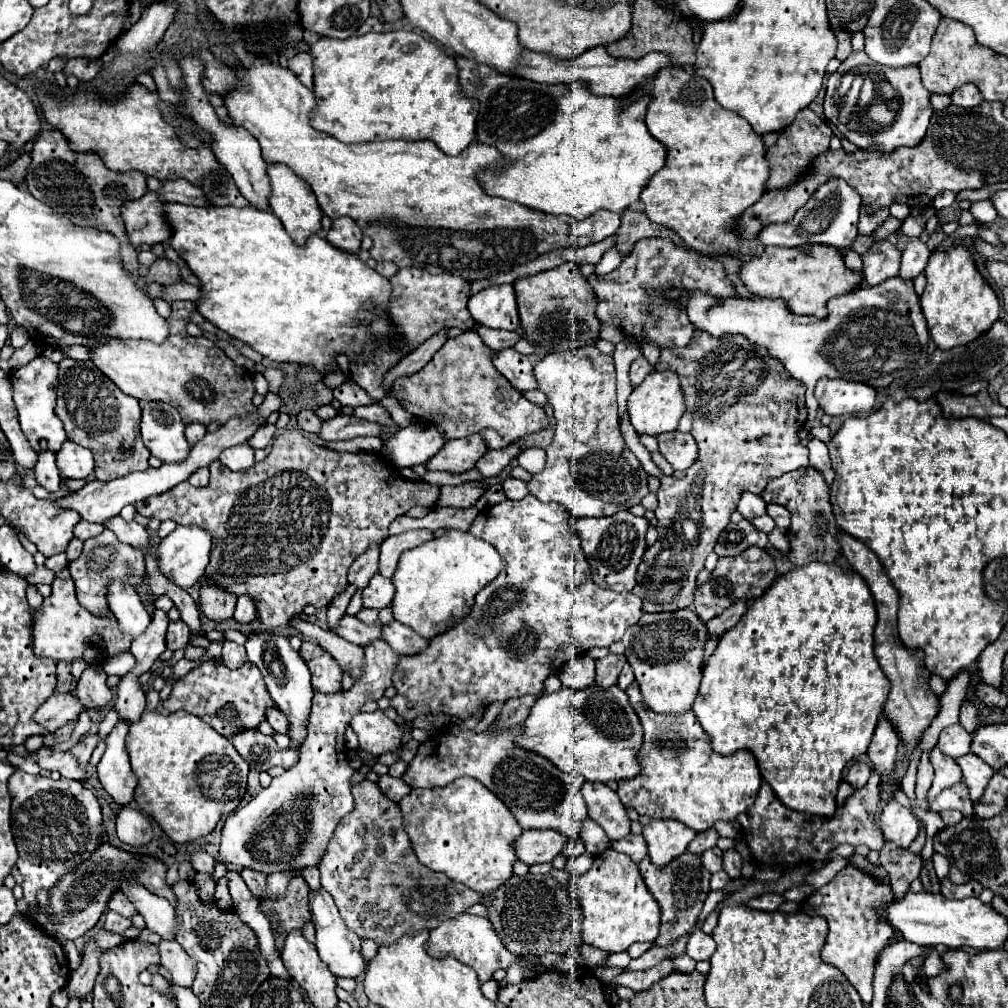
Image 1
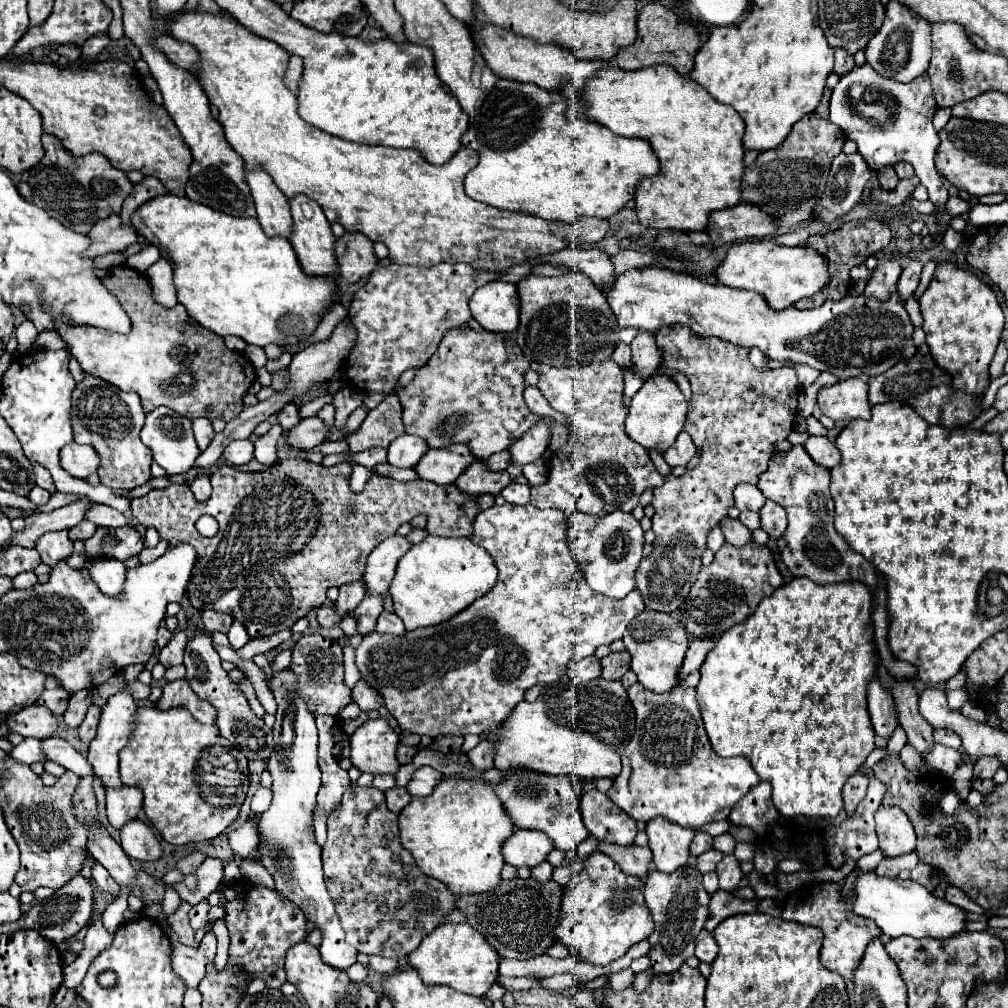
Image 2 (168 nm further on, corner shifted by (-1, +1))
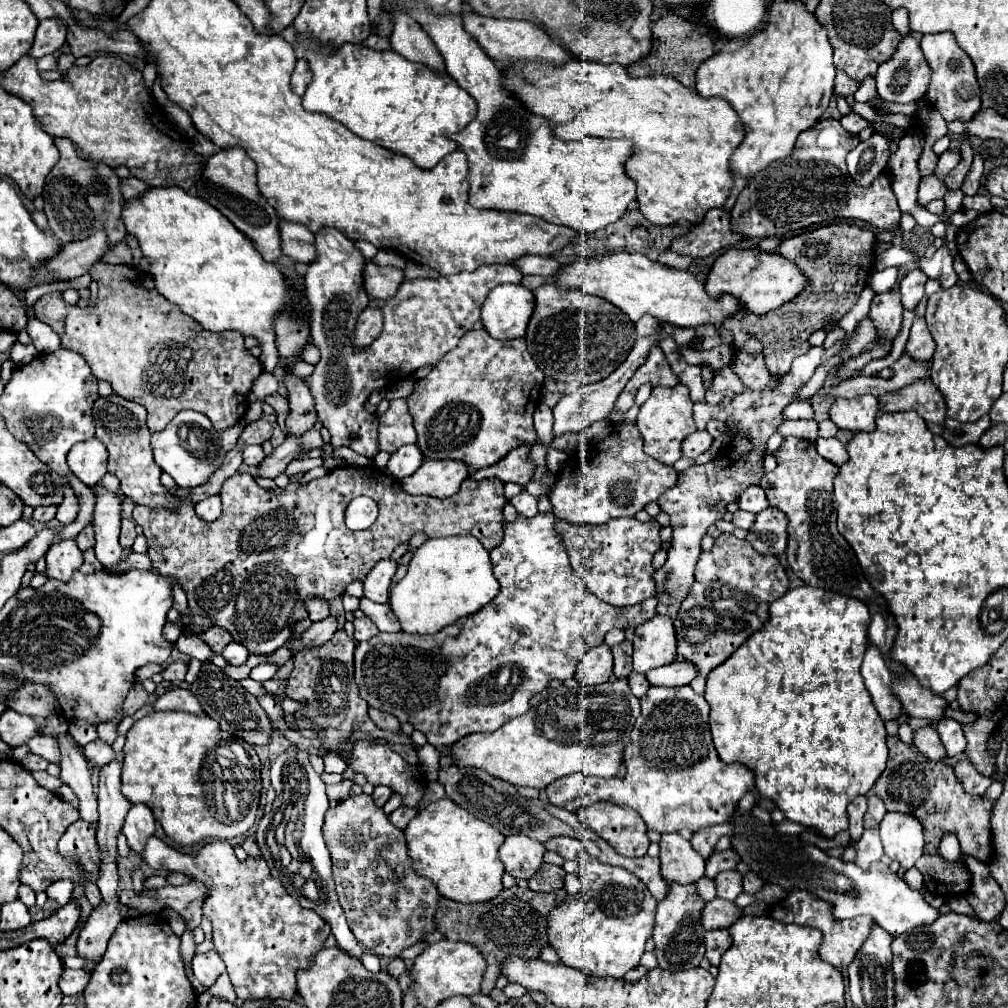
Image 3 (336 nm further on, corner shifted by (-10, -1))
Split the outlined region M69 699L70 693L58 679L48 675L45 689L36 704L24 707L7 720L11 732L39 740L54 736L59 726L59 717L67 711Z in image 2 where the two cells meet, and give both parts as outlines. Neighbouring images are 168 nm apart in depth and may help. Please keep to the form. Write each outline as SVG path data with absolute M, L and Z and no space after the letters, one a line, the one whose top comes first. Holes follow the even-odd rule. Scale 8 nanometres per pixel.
M48 675L45 681L45 689L36 704L48 707L56 716L61 717L67 711L70 693L61 686L58 679Z
M33 704L9 717L7 723L12 733L42 740L54 736L59 726L59 717L46 705Z

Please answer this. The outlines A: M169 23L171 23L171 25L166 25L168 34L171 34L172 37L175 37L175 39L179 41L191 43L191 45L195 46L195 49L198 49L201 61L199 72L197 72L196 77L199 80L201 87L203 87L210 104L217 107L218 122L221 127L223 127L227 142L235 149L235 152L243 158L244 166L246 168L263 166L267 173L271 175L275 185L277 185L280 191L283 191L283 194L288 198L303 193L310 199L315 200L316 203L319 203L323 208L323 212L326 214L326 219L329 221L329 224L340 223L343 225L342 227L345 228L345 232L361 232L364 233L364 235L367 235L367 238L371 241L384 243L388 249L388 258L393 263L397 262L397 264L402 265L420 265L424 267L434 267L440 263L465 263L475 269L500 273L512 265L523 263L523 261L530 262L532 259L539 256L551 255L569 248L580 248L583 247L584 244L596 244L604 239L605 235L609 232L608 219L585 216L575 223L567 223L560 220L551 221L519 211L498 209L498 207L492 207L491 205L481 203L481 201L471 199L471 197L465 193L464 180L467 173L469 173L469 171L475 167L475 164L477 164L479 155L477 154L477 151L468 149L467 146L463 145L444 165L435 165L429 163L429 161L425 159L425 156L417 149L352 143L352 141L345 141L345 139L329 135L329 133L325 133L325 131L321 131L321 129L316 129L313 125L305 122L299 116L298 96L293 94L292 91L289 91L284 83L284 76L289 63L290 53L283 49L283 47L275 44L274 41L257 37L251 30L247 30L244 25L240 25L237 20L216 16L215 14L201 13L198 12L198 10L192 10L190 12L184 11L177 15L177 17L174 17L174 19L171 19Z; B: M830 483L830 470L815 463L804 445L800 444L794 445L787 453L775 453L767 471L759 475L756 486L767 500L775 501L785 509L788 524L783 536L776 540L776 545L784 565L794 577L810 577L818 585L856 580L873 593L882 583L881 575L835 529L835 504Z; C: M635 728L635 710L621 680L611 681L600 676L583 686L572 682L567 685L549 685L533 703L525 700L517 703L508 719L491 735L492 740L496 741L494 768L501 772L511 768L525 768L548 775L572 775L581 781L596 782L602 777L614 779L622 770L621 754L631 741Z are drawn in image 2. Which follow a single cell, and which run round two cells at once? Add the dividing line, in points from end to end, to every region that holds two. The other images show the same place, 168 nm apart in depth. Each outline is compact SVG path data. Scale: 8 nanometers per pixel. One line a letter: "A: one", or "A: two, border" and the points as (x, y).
A: one
B: one
C: one

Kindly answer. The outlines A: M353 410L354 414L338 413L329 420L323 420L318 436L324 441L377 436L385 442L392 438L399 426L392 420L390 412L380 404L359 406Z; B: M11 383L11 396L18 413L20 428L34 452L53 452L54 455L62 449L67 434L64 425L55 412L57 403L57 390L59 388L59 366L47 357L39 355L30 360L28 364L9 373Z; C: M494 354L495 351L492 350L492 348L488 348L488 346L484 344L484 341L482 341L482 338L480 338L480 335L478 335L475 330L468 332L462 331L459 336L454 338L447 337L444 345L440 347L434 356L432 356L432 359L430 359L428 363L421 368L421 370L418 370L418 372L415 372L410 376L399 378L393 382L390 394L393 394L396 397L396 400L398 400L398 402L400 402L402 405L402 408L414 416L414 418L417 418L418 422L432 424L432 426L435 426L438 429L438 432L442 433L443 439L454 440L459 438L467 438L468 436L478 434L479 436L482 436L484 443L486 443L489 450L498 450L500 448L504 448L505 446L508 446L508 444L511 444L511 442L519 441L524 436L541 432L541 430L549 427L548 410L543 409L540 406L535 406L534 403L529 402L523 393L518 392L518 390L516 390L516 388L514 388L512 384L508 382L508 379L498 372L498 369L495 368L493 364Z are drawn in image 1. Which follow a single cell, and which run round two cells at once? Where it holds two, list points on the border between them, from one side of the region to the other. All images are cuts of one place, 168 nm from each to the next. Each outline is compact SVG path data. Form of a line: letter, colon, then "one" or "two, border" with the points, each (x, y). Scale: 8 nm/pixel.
A: two, border (352, 414), (377, 423), (382, 429), (379, 436)
B: one
C: one

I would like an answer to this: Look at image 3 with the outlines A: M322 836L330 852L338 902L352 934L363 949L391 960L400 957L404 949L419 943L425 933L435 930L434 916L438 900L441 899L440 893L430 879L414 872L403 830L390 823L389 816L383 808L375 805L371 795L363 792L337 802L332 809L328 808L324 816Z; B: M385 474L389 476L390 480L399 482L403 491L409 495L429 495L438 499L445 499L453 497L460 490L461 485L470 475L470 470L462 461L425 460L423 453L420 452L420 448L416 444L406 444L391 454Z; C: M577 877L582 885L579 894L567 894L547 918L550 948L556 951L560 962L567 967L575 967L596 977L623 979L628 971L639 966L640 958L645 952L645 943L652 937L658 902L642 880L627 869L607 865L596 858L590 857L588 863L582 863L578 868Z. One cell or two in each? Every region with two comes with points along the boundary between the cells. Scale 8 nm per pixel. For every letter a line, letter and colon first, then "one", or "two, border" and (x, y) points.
A: one
B: two, border (425, 460), (410, 476), (406, 476), (398, 481)
C: one

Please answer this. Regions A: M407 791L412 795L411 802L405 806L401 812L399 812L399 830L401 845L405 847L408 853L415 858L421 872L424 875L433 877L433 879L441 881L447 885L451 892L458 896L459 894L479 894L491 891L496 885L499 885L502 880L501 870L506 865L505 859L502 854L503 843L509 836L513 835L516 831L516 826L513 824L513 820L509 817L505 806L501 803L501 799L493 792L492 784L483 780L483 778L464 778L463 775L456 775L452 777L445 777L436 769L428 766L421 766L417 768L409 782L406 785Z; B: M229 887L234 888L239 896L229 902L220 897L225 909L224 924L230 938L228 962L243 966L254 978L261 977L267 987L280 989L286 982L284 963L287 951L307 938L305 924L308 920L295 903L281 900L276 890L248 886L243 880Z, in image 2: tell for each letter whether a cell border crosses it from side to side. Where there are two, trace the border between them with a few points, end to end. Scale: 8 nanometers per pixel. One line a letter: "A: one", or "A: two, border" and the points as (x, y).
A: two, border (444, 776), (428, 794), (412, 796)
B: one

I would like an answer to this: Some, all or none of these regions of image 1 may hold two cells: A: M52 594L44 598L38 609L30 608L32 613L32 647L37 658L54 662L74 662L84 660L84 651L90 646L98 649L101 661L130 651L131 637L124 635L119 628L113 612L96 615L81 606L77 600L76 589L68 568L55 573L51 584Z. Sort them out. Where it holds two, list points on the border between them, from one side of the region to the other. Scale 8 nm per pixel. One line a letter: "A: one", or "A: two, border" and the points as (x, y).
A: one

